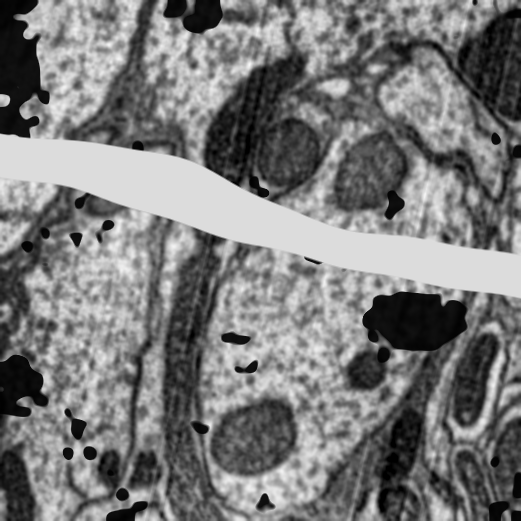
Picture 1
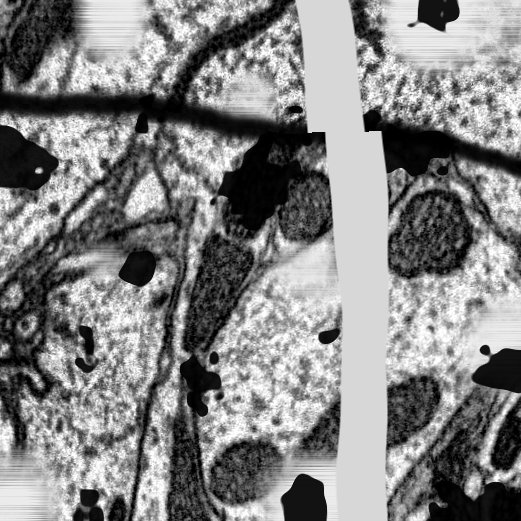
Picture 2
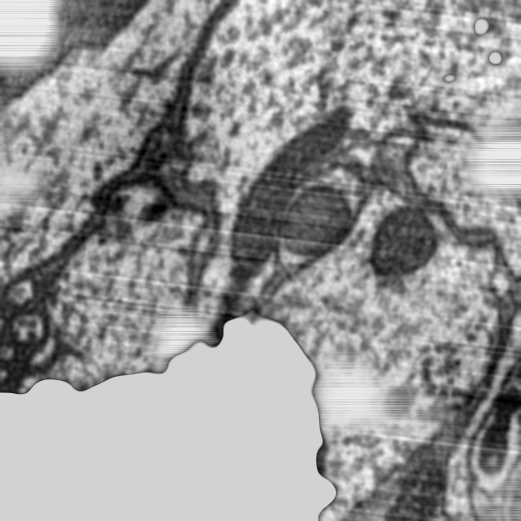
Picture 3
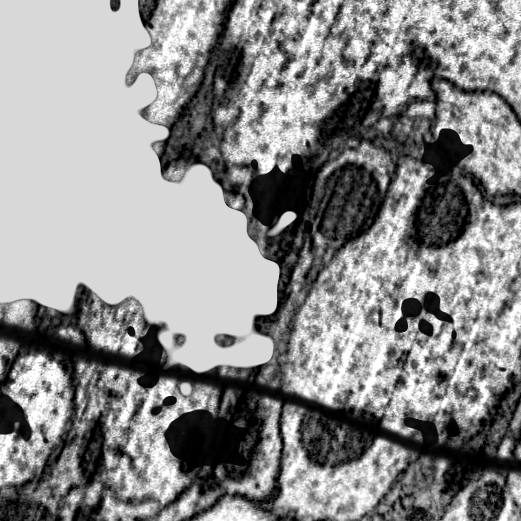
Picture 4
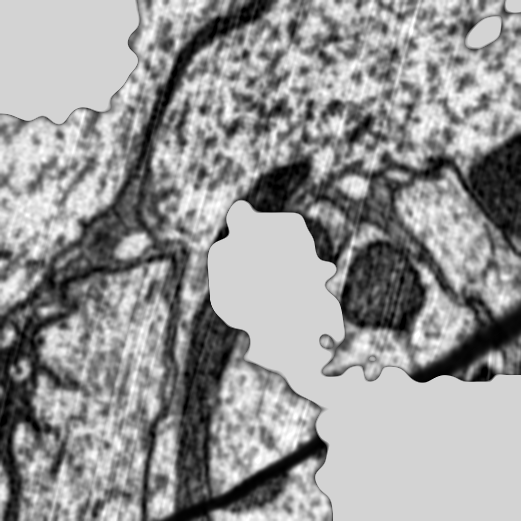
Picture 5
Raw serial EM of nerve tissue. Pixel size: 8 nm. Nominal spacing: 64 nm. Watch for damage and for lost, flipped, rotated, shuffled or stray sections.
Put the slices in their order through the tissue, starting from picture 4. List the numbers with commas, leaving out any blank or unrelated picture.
4, 3, 1, 5, 2

